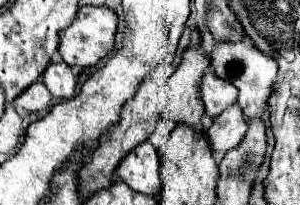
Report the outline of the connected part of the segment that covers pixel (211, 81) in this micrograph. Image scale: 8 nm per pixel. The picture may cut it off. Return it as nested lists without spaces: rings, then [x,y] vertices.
[[[207,72],[205,78],[201,78],[201,100],[205,106],[207,116],[217,116],[225,106],[231,106],[237,102],[237,88],[233,88],[223,78],[217,78],[213,72]]]

